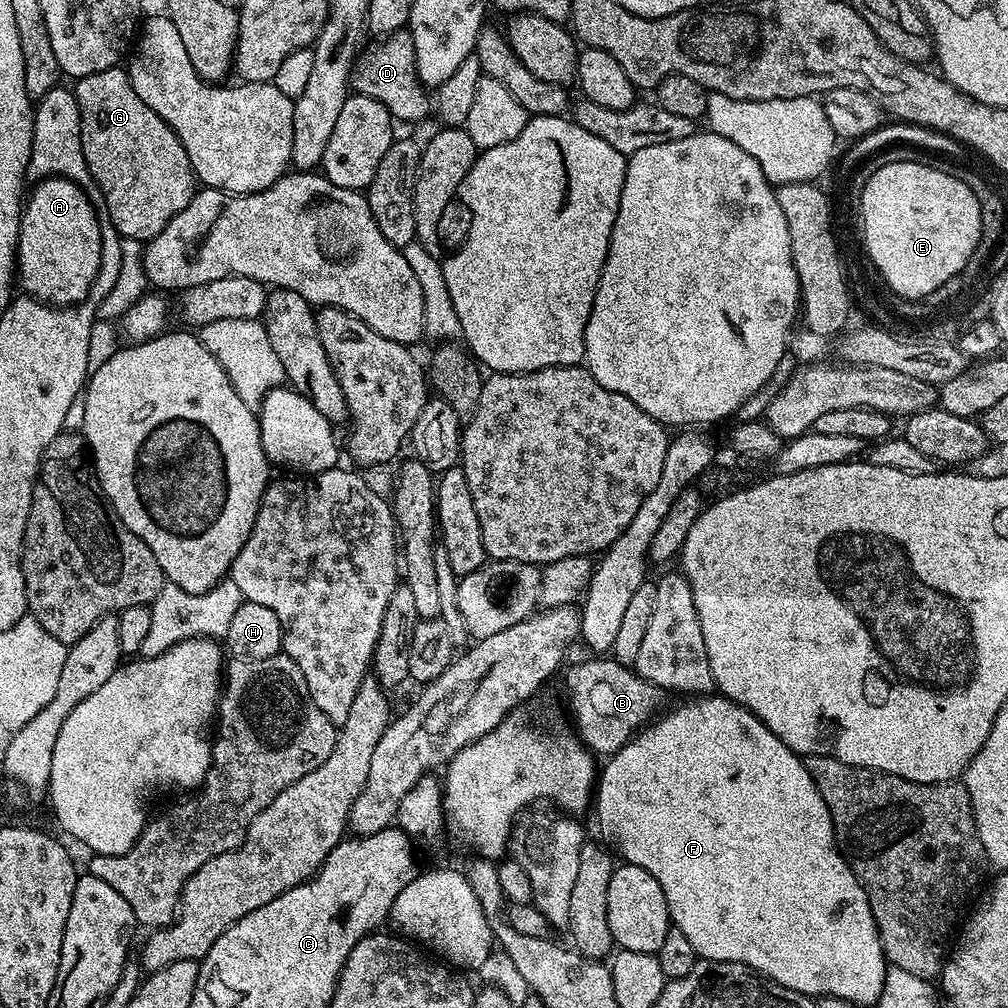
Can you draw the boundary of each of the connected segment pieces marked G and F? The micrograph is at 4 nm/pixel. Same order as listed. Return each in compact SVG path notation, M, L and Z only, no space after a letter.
M123 67L98 70L98 74L75 81L74 91L82 126L82 154L98 190L102 190L102 198L106 198L106 210L110 210L121 237L147 242L166 227L174 214L186 210L196 195L198 181L191 160L175 130L138 98Z
M704 694L699 698L685 700L688 701L678 705L673 712L666 713L664 717L661 715L655 722L641 728L626 746L622 746L622 750L607 757L605 764L608 765L605 768L603 765L594 788L594 812L596 808L596 820L600 823L601 834L605 836L603 839L609 845L616 844L615 851L620 851L627 863L642 866L642 870L658 878L658 886L662 886L666 894L669 921L675 928L682 930L686 938L690 938L690 946L694 946L699 959L729 960L735 964L744 964L771 983L781 984L783 988L800 992L804 996L837 996L857 1006L875 1005L882 994L884 979L890 967L884 958L880 927L876 925L870 910L868 891L860 885L852 865L836 843L830 810L826 802L822 802L822 794L818 794L818 786L814 786L814 778L810 778L803 759L787 748L753 712L742 705L719 694Z

